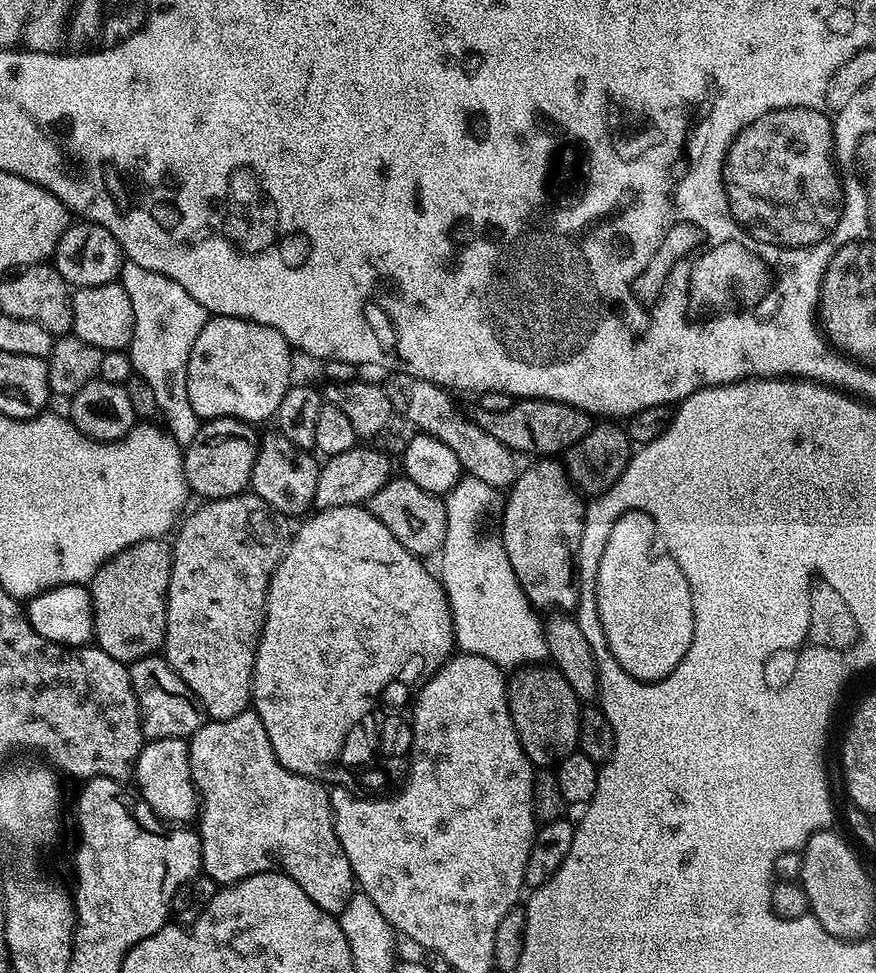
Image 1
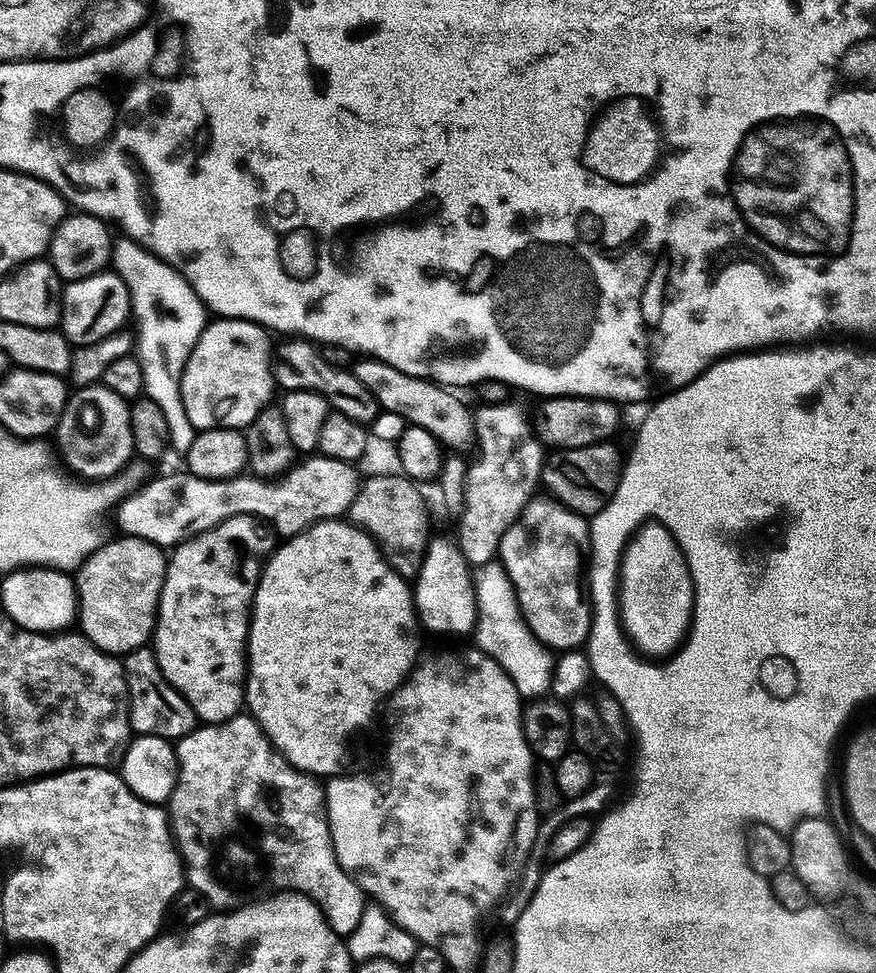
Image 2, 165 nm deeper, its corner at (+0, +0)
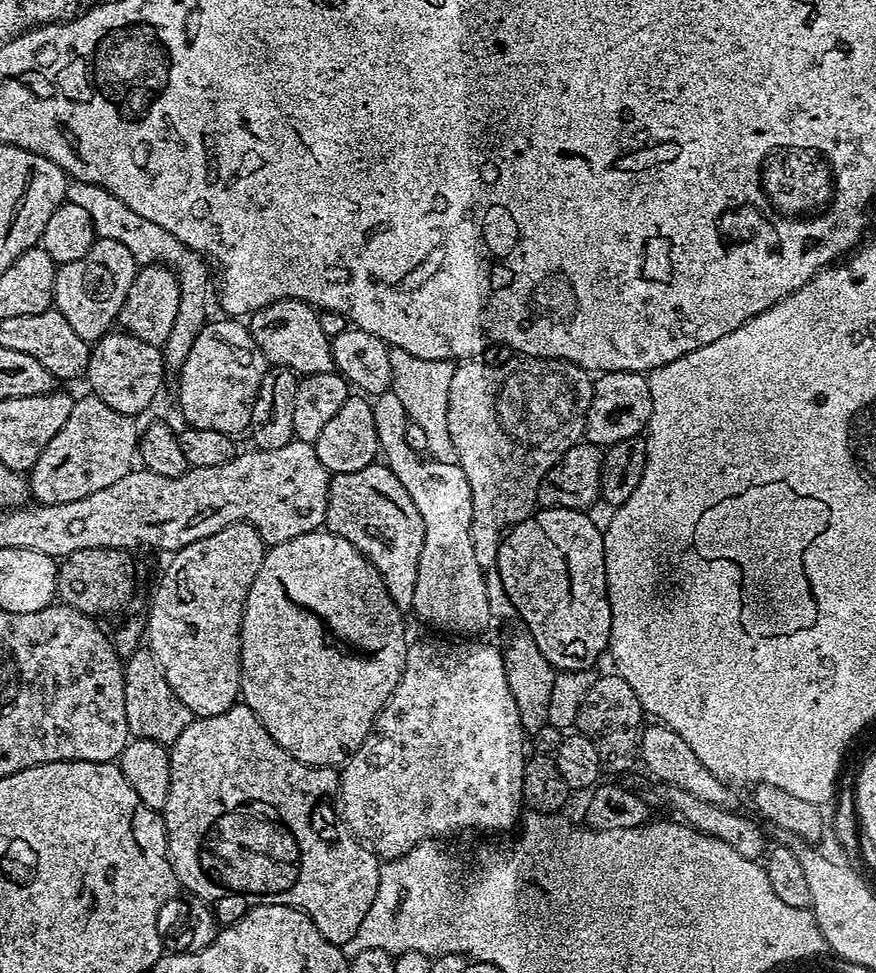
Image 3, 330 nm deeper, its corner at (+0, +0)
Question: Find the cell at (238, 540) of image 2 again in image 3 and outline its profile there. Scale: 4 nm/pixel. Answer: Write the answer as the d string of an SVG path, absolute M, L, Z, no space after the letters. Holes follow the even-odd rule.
M231 524L171 557L160 576L146 619L146 644L160 664L170 690L192 711L193 717L213 716L230 710L240 696L240 627L248 588L264 561L266 545L253 524Z

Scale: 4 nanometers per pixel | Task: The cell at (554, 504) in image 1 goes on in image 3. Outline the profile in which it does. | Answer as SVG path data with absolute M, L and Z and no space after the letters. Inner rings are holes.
M540 508L505 535L498 550L495 571L502 578L506 594L520 615L524 627L534 638L546 662L561 671L586 671L597 667L596 659L608 651L610 642L610 602L606 582L604 534L587 511Z

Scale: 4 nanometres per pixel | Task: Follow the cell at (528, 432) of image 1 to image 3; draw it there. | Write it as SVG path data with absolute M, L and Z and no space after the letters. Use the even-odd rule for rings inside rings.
M605 372L592 385L592 401L584 415L584 435L587 443L607 450L615 444L640 436L647 429L651 413L650 386L645 373Z

